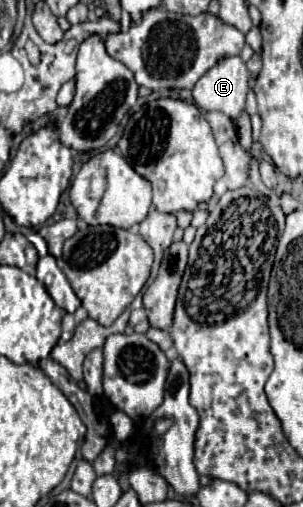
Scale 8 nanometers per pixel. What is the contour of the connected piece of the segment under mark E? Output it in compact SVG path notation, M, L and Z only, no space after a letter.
M239 56L217 62L193 88L193 102L201 110L219 110L229 118L239 118L249 92L249 70Z

